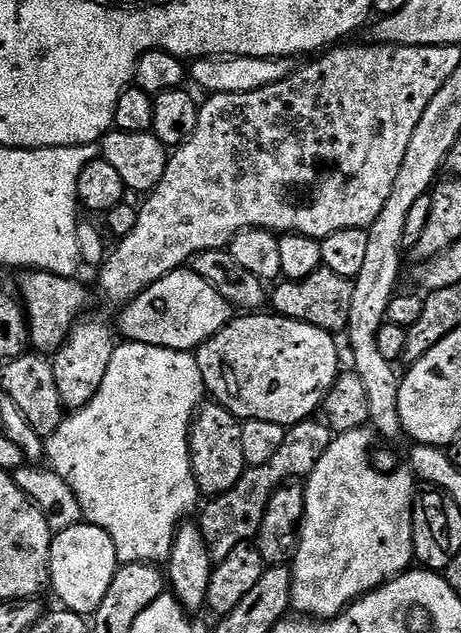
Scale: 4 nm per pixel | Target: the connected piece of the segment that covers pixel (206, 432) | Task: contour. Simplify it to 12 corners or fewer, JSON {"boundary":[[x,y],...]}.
{"boundary":[[203,402],[190,424],[190,467],[203,496],[246,471],[242,423]]}

